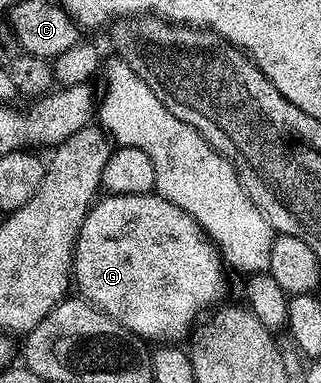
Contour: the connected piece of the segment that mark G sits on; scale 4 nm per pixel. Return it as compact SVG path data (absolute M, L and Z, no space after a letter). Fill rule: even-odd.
M154 192L141 195L117 193L104 198L104 201L99 199L92 204L79 228L73 254L74 284L79 284L83 292L80 294L96 309L109 314L117 324L125 326L144 342L179 343L183 336L184 340L192 332L202 309L210 310L222 302L219 300L227 289L224 258L197 219L169 203L169 199Z

